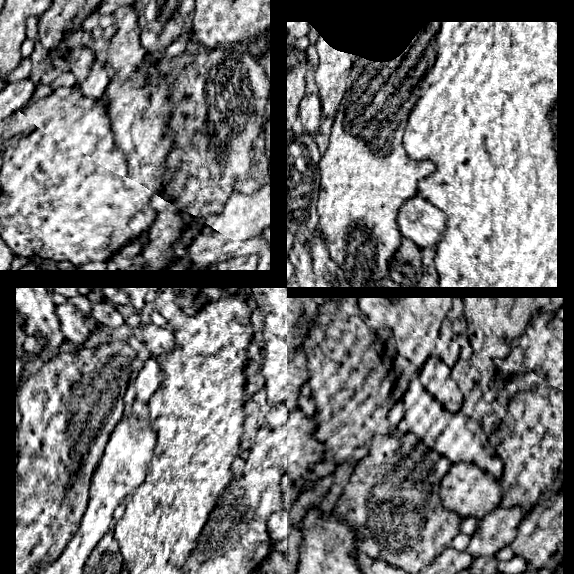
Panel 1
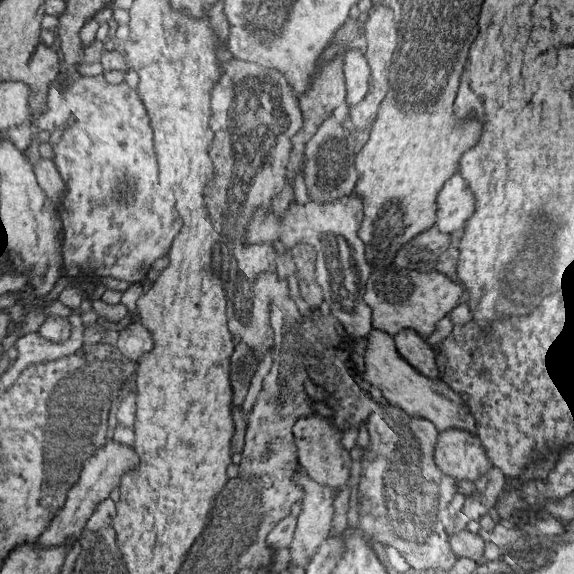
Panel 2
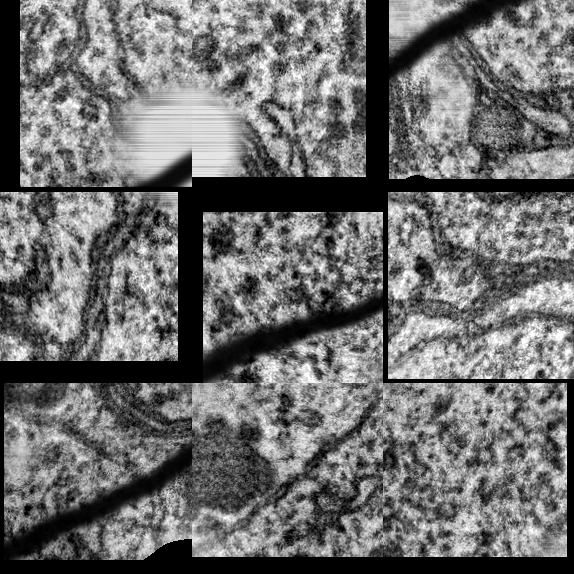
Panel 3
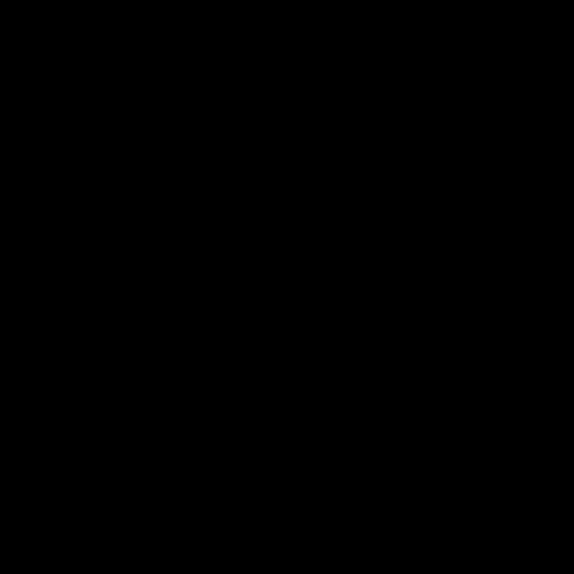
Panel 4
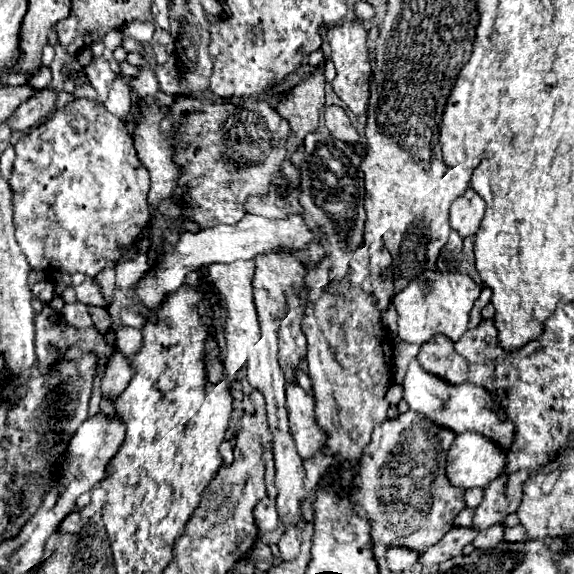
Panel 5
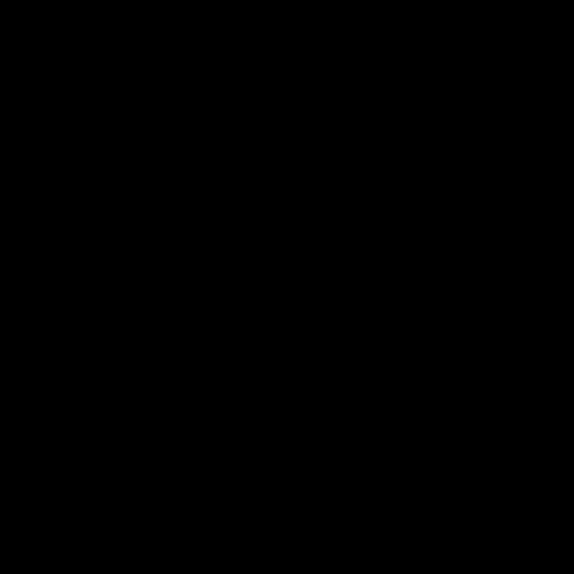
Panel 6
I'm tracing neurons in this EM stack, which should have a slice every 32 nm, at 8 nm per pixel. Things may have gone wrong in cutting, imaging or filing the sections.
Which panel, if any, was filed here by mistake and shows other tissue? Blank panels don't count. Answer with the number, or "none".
3

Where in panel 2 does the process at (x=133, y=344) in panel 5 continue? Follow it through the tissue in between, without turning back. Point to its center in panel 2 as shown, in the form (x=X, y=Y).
(x=134, y=341)

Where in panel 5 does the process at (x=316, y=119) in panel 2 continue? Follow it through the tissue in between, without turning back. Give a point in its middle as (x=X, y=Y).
(x=302, y=108)

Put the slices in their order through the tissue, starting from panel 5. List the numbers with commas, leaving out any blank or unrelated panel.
5, 1, 2

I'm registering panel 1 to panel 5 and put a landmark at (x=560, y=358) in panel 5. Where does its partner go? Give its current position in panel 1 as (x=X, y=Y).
(x=550, y=396)

